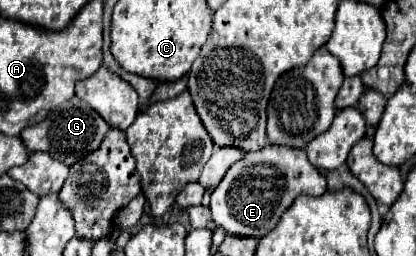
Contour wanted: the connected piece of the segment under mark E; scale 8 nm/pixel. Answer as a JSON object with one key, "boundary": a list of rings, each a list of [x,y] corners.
{"boundary":[[[266,145],[258,151],[246,153],[236,161],[212,193],[210,211],[216,225],[224,227],[232,237],[254,237],[262,239],[270,233],[286,209],[298,195],[320,197],[328,191],[326,177],[316,171],[308,161],[304,149],[292,149],[284,145]]]}

